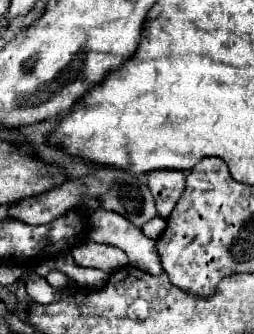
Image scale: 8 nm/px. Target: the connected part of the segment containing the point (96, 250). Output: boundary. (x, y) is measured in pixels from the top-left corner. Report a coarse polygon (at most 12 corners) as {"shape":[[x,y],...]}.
{"shape":[[92,240],[72,248],[78,266],[106,274],[126,266],[126,254]]}

